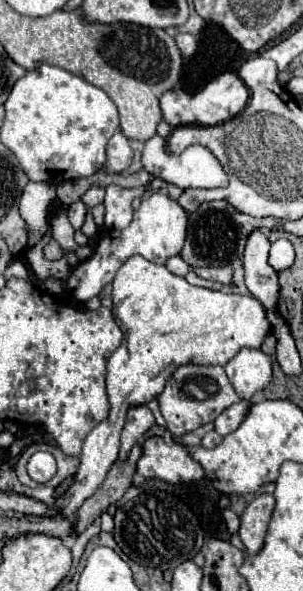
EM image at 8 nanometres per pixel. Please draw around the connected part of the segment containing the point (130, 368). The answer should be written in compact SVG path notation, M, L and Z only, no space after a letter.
M143 256L129 258L117 272L113 280L113 316L123 330L123 342L121 346L111 354L107 362L107 396L109 396L109 416L99 422L89 436L85 438L83 452L81 452L81 464L73 476L71 486L65 490L63 496L55 500L55 510L59 516L69 518L77 512L77 508L95 494L95 490L105 480L109 468L115 464L119 454L119 436L125 424L127 410L131 406L141 406L157 398L161 390L165 388L167 378L183 364L227 364L241 348L255 348L259 350L265 336L271 330L271 324L267 320L267 312L263 304L253 296L233 294L233 292L221 292L221 290L209 290L201 286L191 286L183 276L173 274L163 264L147 262Z

